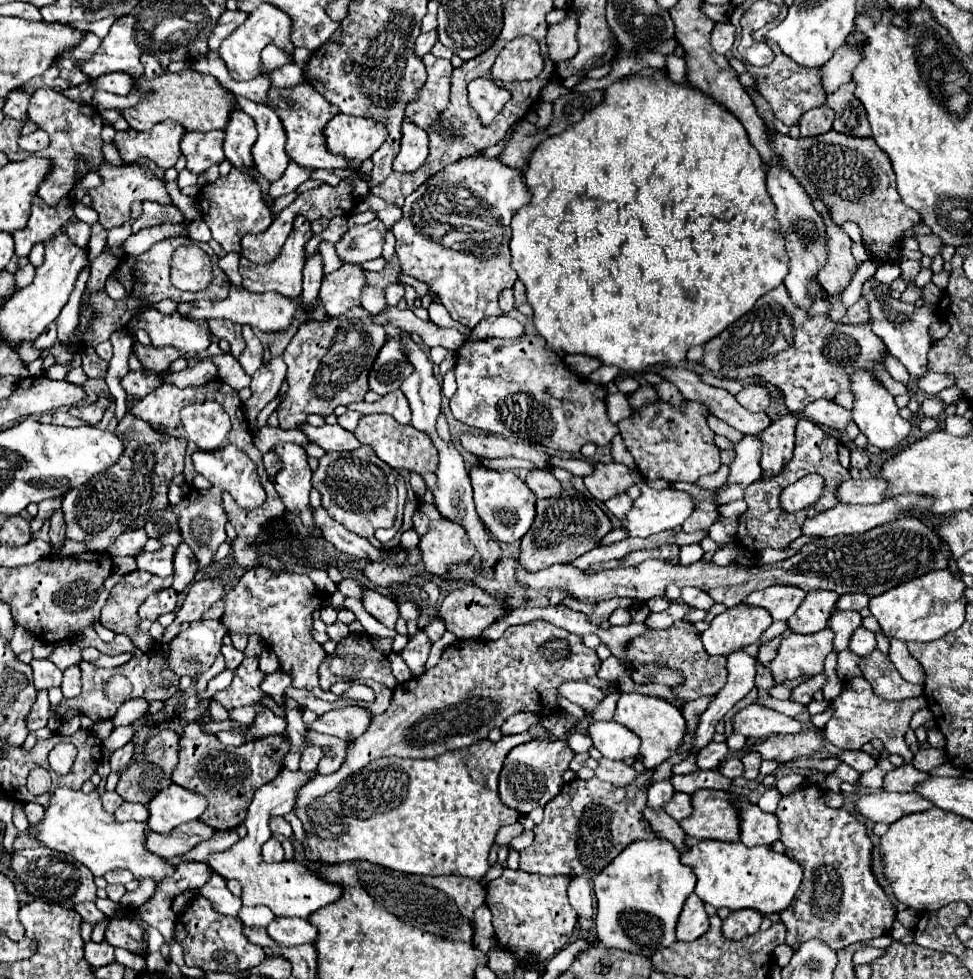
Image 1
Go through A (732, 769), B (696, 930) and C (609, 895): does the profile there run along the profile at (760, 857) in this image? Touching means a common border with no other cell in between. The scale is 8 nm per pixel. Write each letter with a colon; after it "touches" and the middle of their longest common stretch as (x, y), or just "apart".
A: apart
B: touches (699, 897)
C: touches (691, 870)

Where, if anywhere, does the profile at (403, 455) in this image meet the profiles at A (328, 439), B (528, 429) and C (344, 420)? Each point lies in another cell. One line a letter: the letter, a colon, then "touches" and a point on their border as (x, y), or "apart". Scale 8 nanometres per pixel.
A: touches (356, 438)
B: apart
C: touches (357, 422)

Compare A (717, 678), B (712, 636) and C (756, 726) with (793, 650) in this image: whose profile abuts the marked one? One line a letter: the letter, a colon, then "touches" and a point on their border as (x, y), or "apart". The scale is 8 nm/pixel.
A: apart
B: apart
C: apart

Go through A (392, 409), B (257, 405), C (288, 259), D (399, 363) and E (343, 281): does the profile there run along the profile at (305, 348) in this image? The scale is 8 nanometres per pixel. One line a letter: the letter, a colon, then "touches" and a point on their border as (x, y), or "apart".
A: touches (355, 401)
B: touches (285, 364)
C: apart
D: touches (373, 363)
E: touches (345, 311)

